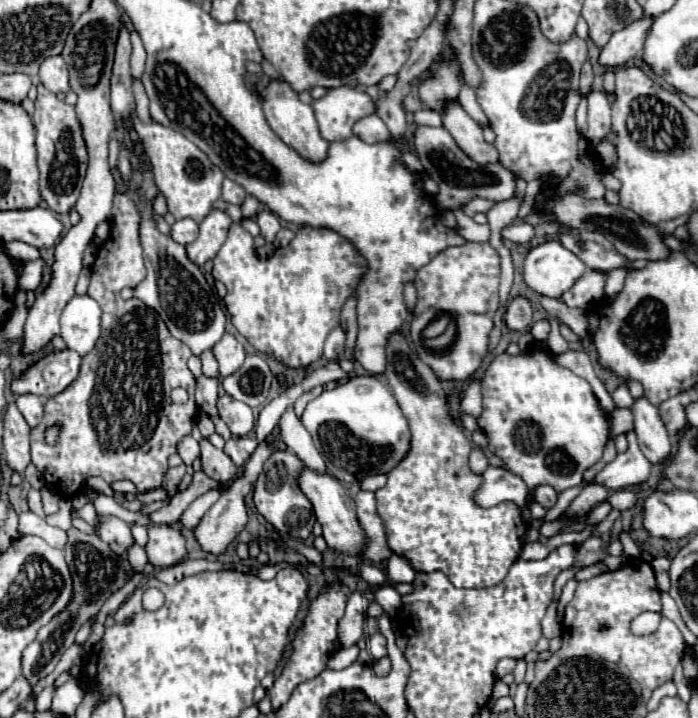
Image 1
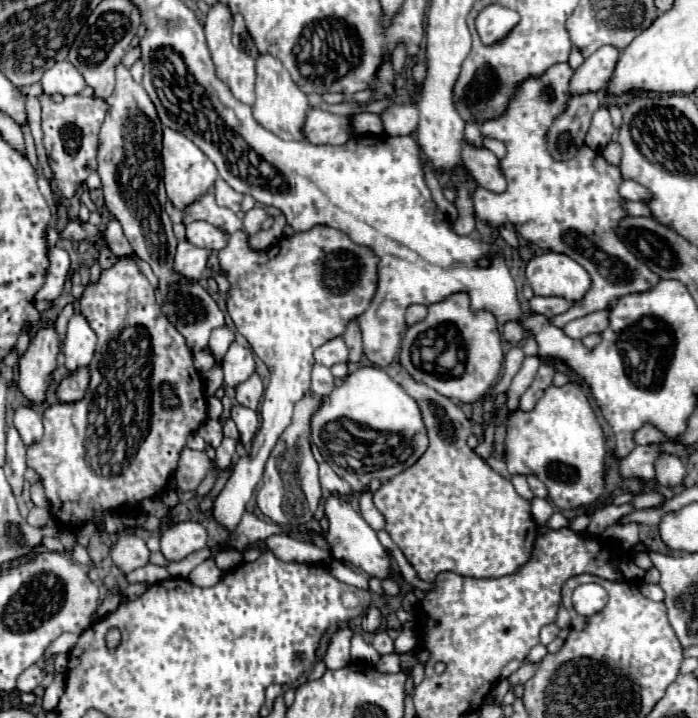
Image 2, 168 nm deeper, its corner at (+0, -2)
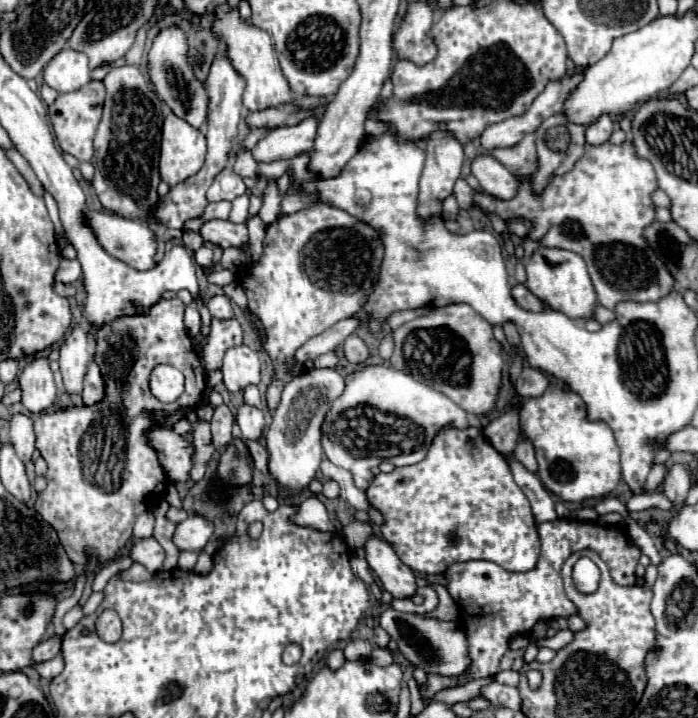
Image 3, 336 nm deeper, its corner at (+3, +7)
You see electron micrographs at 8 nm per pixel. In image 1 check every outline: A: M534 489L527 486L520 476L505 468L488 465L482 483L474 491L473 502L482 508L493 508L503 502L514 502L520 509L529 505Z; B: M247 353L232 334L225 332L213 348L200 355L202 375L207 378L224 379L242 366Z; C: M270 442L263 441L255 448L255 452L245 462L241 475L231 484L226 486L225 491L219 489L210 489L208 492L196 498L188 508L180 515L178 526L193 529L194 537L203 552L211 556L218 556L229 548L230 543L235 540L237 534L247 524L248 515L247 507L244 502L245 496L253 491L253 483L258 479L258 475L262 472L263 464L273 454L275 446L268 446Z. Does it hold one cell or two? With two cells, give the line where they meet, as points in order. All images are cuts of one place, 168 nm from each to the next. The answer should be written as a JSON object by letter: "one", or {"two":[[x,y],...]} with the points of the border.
{"A":"one","B":{"two":[[211,348],[213,358],[218,365],[218,376],[220,378]]},"C":{"two":[[222,492],[206,511],[193,529]]}}

